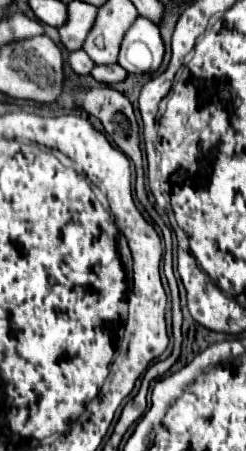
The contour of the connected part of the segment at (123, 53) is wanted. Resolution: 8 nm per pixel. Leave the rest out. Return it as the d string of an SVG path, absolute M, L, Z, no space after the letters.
M138 16L132 28L126 32L118 56L118 64L130 74L156 72L164 58L164 42L160 30L148 18Z

